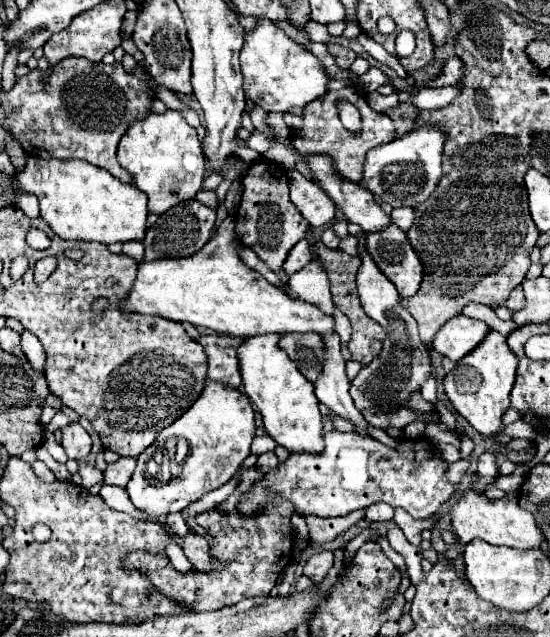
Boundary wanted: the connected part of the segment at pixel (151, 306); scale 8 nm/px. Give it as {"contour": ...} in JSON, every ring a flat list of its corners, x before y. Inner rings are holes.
{"contour":[[228,216,222,224,218,234,194,256,188,258,166,258,166,260,152,260,152,262,140,262,138,274,132,284,132,290,128,296,120,302,120,312,130,318,132,314,146,314,146,316,162,316,172,322,190,322,194,326,210,328,218,334,230,334,230,336,256,336,256,334,286,334,286,332,316,332,324,334,328,330,334,330,334,318,328,318,326,314,320,314,316,306,292,300,284,290,268,284,256,270,248,268,240,258,236,250,237,239,235,233,236,217]]}

